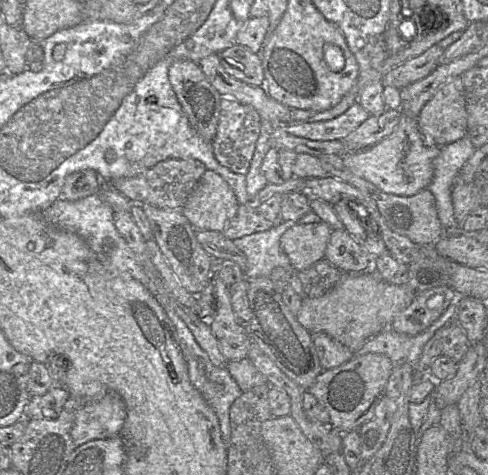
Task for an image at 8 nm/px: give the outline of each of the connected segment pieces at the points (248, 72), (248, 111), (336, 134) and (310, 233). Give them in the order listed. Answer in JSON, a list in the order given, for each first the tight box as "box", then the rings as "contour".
[{"box":[219,44,264,86],"contour":[[[232,44],[219,53],[219,58],[224,70],[235,79],[253,86],[264,86],[264,71],[259,53],[253,53],[243,45]]]},{"box":[212,97,261,175],"contour":[[[222,97],[220,119],[215,138],[212,141],[216,160],[232,172],[245,175],[249,170],[259,138],[261,120],[260,115],[253,107],[230,97]]]},{"box":[285,101,370,140],"contour":[[[356,101],[341,115],[324,121],[295,122],[285,124],[285,131],[291,135],[310,140],[342,140],[358,128],[370,115],[361,104]]]},{"box":[280,221,332,270],"contour":[[[323,221],[299,224],[288,228],[281,236],[280,246],[287,255],[292,268],[305,270],[324,259],[332,229]]]}]

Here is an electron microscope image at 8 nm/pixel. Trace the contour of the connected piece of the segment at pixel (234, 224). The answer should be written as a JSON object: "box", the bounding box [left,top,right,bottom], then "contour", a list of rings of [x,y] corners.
{"box":[222,203,281,241],"contour":[[[246,203],[240,204],[235,216],[225,226],[222,234],[233,241],[246,235],[269,230],[279,222],[281,221],[266,219],[258,207],[251,207]]]}

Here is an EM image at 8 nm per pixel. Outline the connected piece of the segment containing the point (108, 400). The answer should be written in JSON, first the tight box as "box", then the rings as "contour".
{"box":[64,392,126,447],"contour":[[[108,392],[103,397],[84,404],[71,396],[64,408],[74,412],[71,437],[75,447],[94,439],[105,439],[119,435],[126,419],[125,403],[117,392]]]}

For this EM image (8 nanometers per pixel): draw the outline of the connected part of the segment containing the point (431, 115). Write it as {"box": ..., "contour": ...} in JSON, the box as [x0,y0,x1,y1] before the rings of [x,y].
{"box":[417,76,467,146],"contour":[[[462,76],[450,79],[422,107],[417,123],[425,138],[438,146],[453,143],[467,132]]]}

